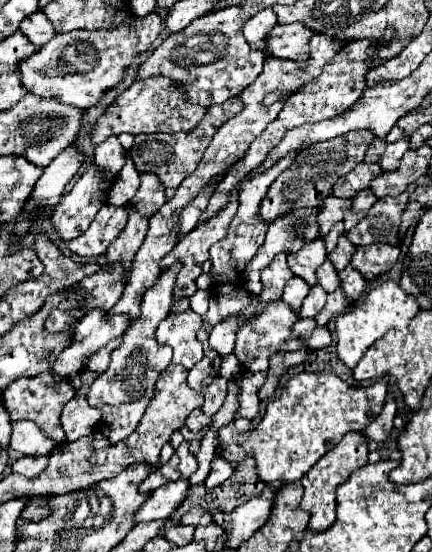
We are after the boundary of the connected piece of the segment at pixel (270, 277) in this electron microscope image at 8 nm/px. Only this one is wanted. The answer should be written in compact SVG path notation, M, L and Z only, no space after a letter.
M281 253L277 255L269 265L267 269L261 271L261 283L263 283L263 291L259 293L259 305L257 305L257 311L253 317L257 317L265 305L269 305L269 301L277 301L281 299L281 293L283 293L283 287L285 283L293 277L289 265L287 265L287 255Z

